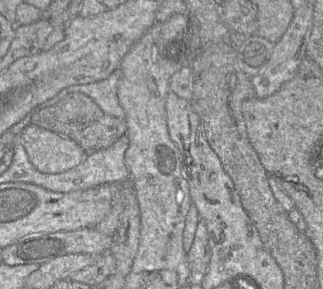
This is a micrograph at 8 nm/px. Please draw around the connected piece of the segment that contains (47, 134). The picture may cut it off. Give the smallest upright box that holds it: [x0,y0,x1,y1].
[20,124,87,174]

